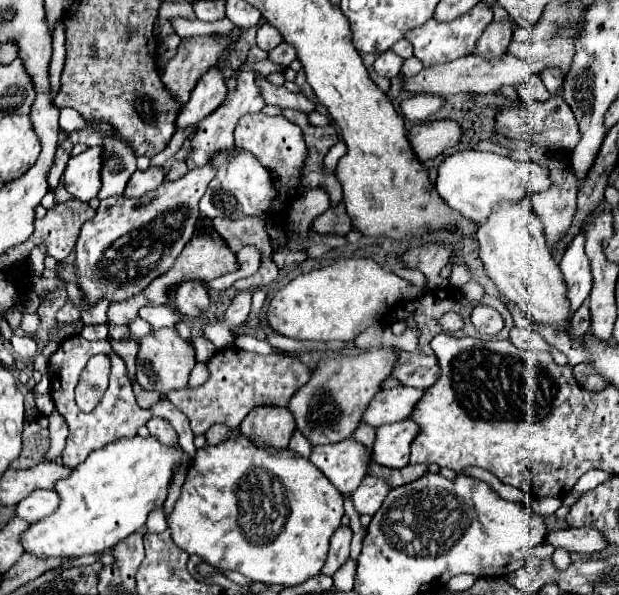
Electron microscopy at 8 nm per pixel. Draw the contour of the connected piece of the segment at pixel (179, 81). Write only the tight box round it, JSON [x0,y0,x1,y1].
[160,33,232,105]

